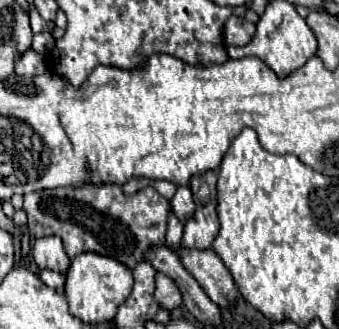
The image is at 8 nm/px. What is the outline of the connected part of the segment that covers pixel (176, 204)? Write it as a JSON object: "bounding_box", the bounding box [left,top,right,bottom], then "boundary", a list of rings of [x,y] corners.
{"bounding_box":[171,186,195,222],"boundary":[[[179,186],[177,188],[177,192],[171,200],[171,208],[181,222],[187,222],[195,214],[195,202],[193,202],[193,194],[191,194],[189,186]]]}

